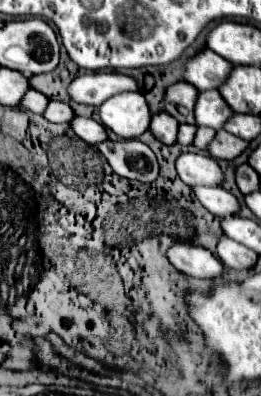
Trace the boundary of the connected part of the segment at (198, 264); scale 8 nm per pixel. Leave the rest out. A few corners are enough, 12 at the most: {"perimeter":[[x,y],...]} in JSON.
{"perimeter":[[174,242],[168,260],[194,278],[220,278],[222,264],[198,244]]}

